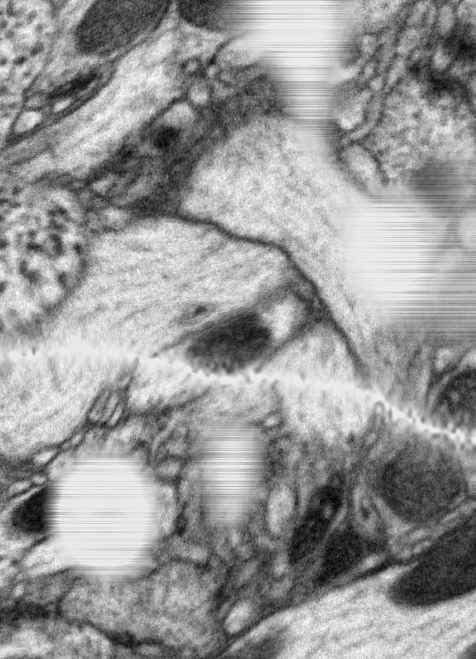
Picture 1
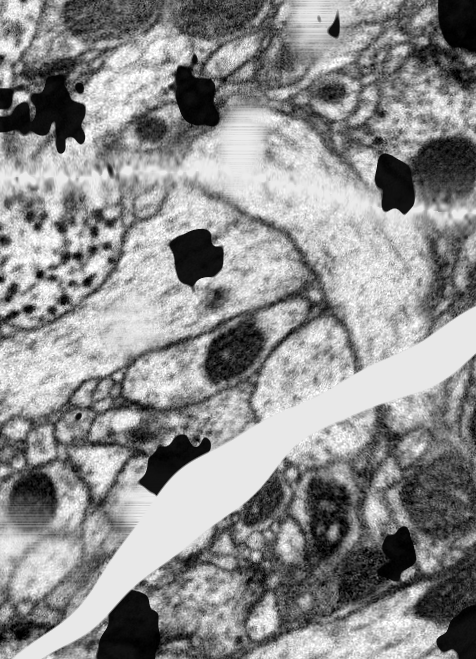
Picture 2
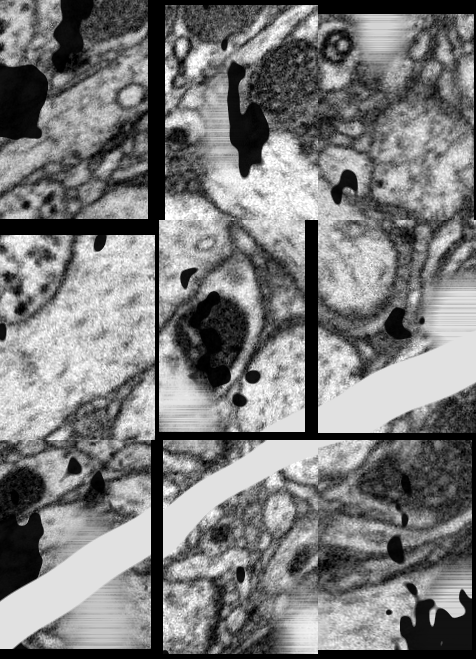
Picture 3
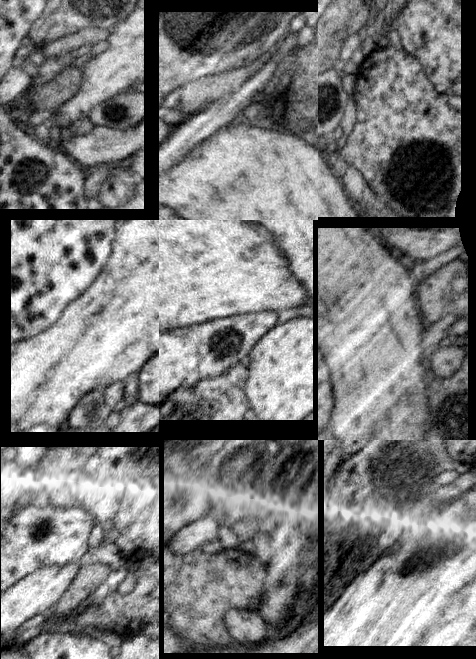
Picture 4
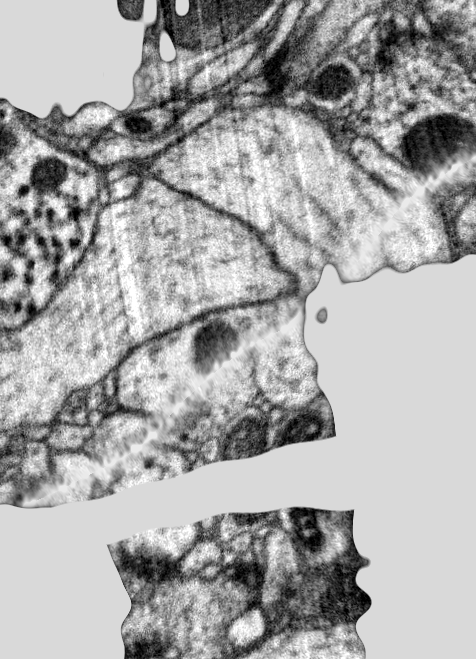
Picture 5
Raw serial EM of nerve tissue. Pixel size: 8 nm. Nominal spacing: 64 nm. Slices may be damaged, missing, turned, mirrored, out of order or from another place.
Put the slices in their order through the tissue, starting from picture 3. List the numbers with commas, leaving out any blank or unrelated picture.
3, 1, 2, 5, 4

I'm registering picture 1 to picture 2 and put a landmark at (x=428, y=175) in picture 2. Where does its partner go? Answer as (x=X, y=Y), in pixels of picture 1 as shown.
(x=421, y=187)

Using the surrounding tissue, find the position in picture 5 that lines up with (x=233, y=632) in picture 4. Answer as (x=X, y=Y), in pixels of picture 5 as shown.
(x=237, y=643)

